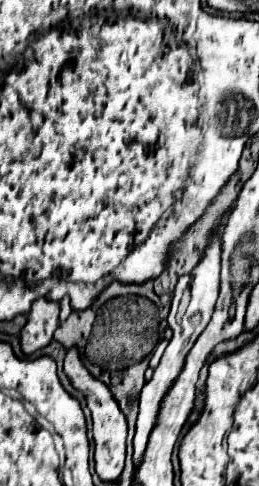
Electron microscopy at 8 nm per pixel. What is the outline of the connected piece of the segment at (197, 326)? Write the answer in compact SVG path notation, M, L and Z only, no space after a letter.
M230 206L230 210L226 210L218 222L218 226L212 230L210 234L210 240L208 240L208 246L204 248L202 256L200 256L200 262L198 266L190 272L190 274L184 274L178 278L178 284L174 288L174 298L172 298L172 308L170 308L170 314L168 314L168 326L172 328L174 336L158 364L158 368L154 370L154 376L150 378L150 382L146 382L146 386L142 388L142 394L140 394L140 414L138 414L138 422L136 422L136 436L134 436L134 464L138 466L140 464L140 458L142 458L142 452L146 448L146 440L148 440L148 434L152 430L152 426L156 424L156 416L158 416L158 406L160 406L160 400L162 396L166 394L166 390L172 386L174 378L180 374L182 370L182 364L184 364L184 358L186 354L190 352L192 344L196 342L196 338L200 336L200 332L206 328L206 324L210 322L210 316L214 312L214 304L216 304L216 298L218 298L218 284L220 284L220 262L222 262L222 232L228 224L228 216L230 212L234 210L234 206Z

